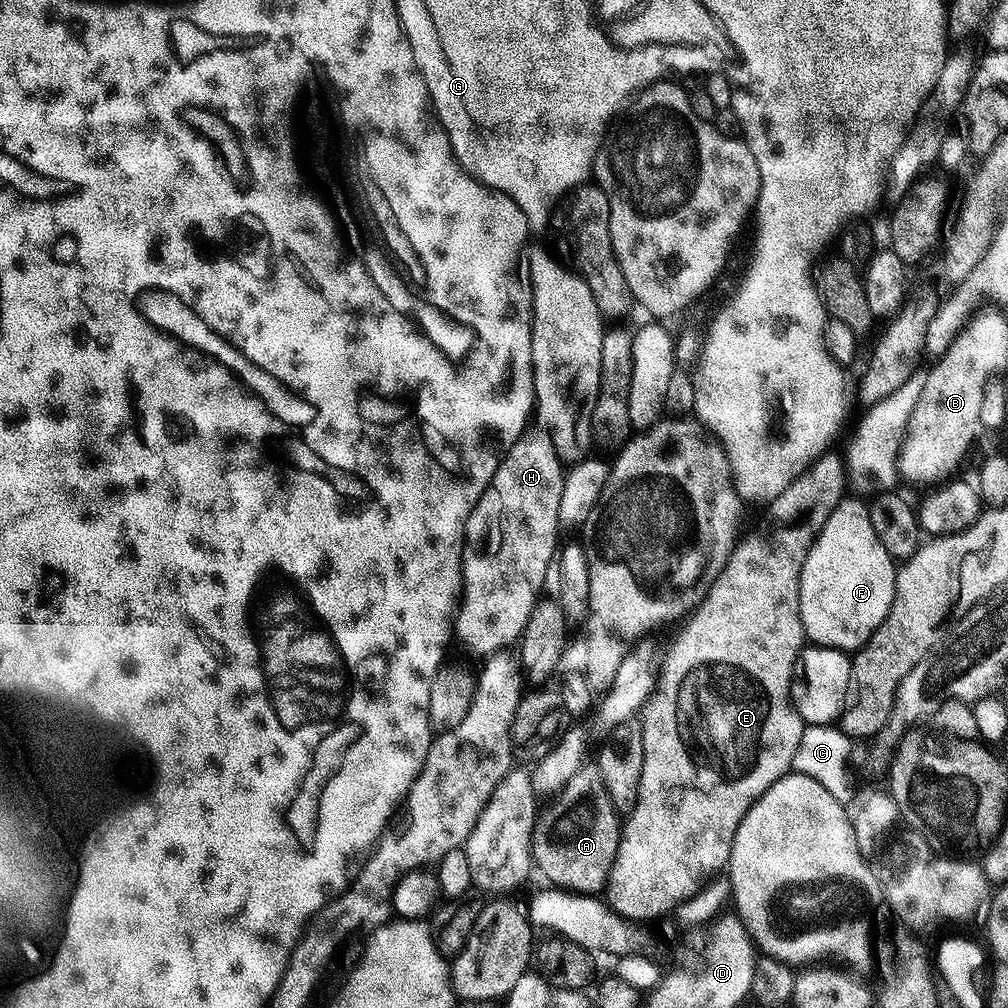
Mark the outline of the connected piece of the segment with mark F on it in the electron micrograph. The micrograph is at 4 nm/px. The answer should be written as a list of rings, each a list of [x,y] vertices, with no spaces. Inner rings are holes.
[[[845,498],[826,518],[822,530],[806,554],[806,562],[800,575],[800,613],[804,635],[813,645],[822,648],[838,648],[841,652],[855,653],[878,630],[894,602],[897,561],[882,546],[870,522],[871,507],[863,499]]]

